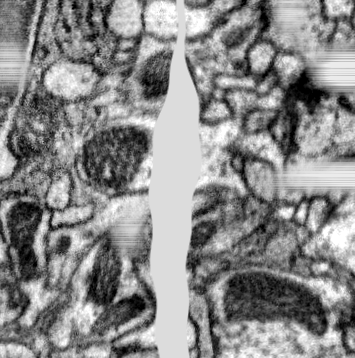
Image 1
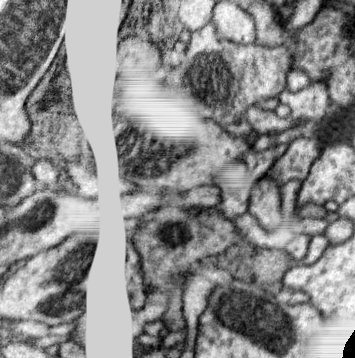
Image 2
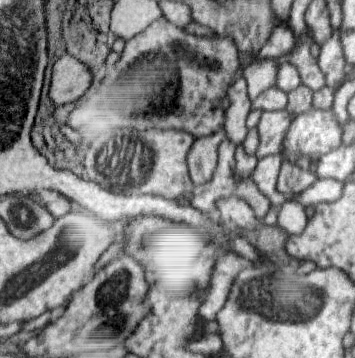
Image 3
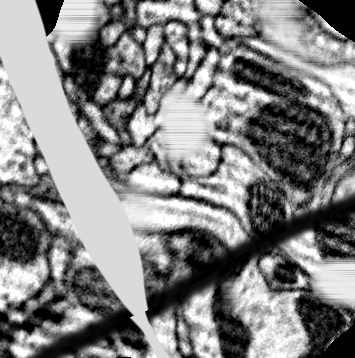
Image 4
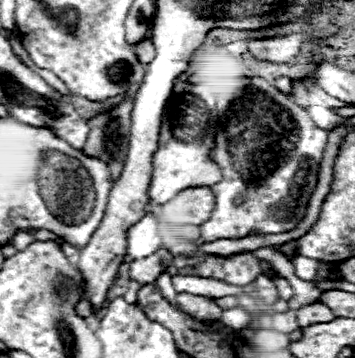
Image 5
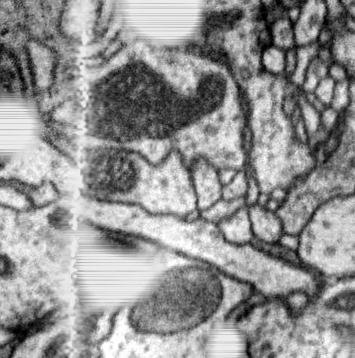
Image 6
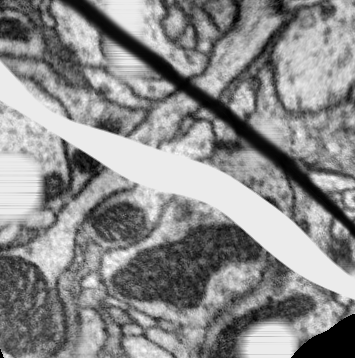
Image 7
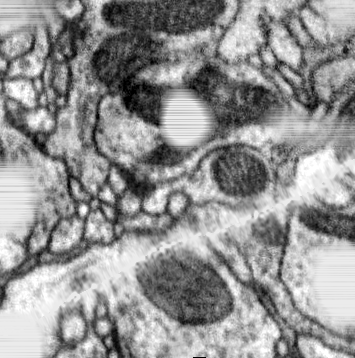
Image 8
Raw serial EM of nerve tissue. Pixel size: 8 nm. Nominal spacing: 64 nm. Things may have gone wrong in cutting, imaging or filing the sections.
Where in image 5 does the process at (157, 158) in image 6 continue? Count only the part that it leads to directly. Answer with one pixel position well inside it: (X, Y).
(268, 148)

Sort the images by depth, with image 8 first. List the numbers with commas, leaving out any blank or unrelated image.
8, 7, 6, 5, 4, 3, 2, 1

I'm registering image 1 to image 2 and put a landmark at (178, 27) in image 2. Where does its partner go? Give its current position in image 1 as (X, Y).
(104, 39)

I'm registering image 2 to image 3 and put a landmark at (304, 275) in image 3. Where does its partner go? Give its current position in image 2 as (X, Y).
(292, 306)

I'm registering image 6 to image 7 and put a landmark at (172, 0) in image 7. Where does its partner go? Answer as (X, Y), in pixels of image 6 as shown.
(252, 356)

